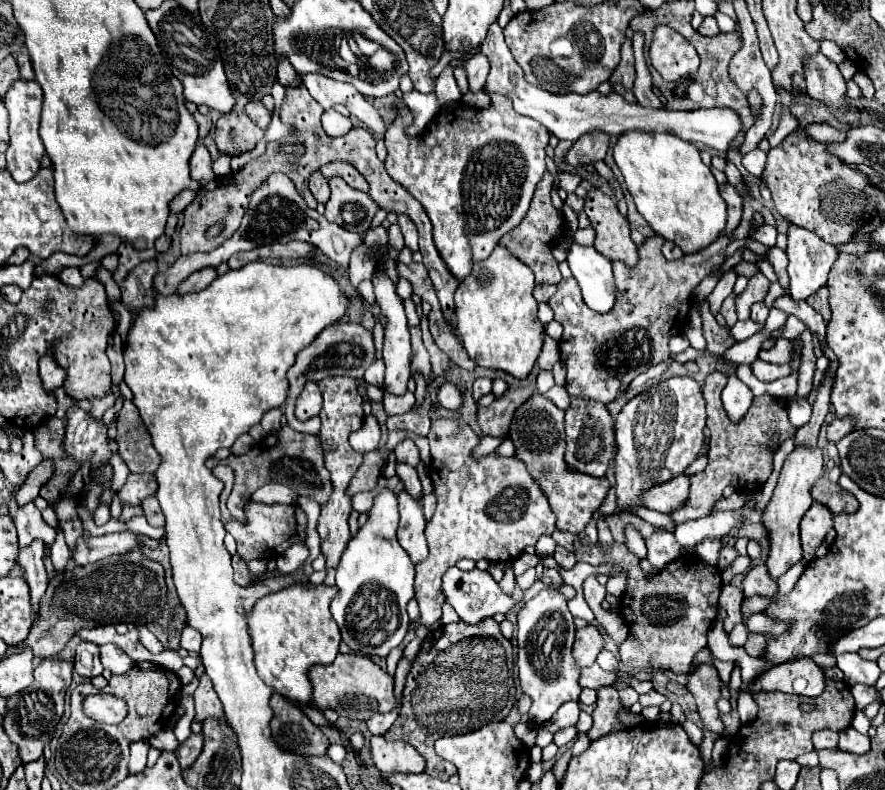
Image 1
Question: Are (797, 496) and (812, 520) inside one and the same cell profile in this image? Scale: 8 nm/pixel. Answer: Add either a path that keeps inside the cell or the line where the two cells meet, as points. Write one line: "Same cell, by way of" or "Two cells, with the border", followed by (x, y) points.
Two cells, with the border (803, 559), (800, 522), (802, 521), (802, 516), (804, 516), (804, 514), (806, 514), (806, 512), (808, 511), (808, 508), (810, 508), (813, 499)

